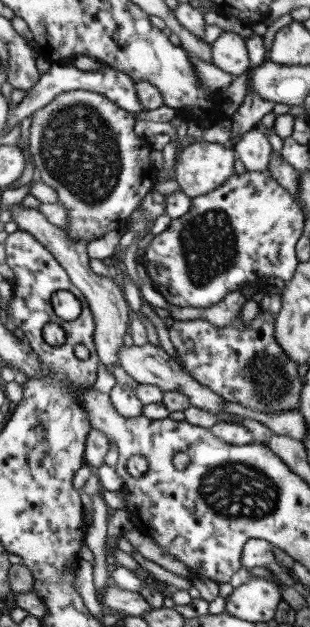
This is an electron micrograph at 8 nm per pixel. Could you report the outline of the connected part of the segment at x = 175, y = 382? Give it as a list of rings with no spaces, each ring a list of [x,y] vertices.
[[[148,341],[141,346],[134,344],[132,346],[123,345],[117,351],[117,356],[119,357],[118,364],[138,384],[156,385],[156,387],[160,387],[164,392],[179,391],[188,398],[191,407],[198,407],[200,410],[215,415],[222,422],[228,422],[229,417],[233,417],[232,414],[224,413],[220,409],[219,395],[216,395],[211,389],[200,385],[195,379],[192,379],[192,376],[188,375],[188,372],[185,372],[176,364],[176,361],[172,360],[160,346],[152,345]]]

